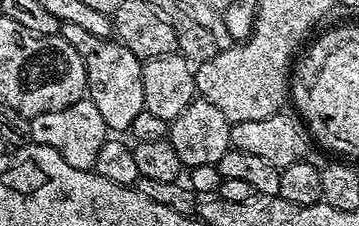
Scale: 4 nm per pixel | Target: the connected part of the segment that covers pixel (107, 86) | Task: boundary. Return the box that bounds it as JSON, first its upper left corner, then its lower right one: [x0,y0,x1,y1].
[60,24,144,134]

